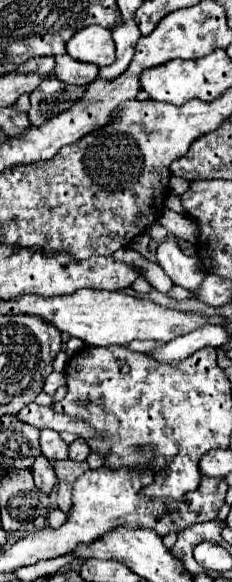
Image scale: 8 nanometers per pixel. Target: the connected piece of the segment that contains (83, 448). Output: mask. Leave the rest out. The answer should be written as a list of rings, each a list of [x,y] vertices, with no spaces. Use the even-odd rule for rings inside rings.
[[[76,439],[70,445],[70,459],[74,459],[74,461],[86,461],[88,455],[90,455],[90,447],[86,445],[84,439]]]

